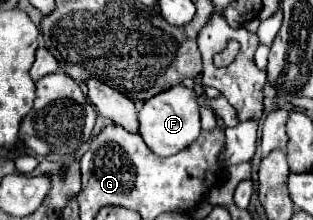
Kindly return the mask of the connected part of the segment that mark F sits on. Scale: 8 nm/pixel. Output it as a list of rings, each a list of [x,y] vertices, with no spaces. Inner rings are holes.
[[[175,85],[167,91],[157,93],[155,97],[147,99],[139,111],[139,135],[143,137],[145,145],[161,157],[179,153],[187,145],[191,145],[201,133],[201,121],[199,121],[199,105],[197,105],[197,93],[193,89],[187,89],[185,85]]]

